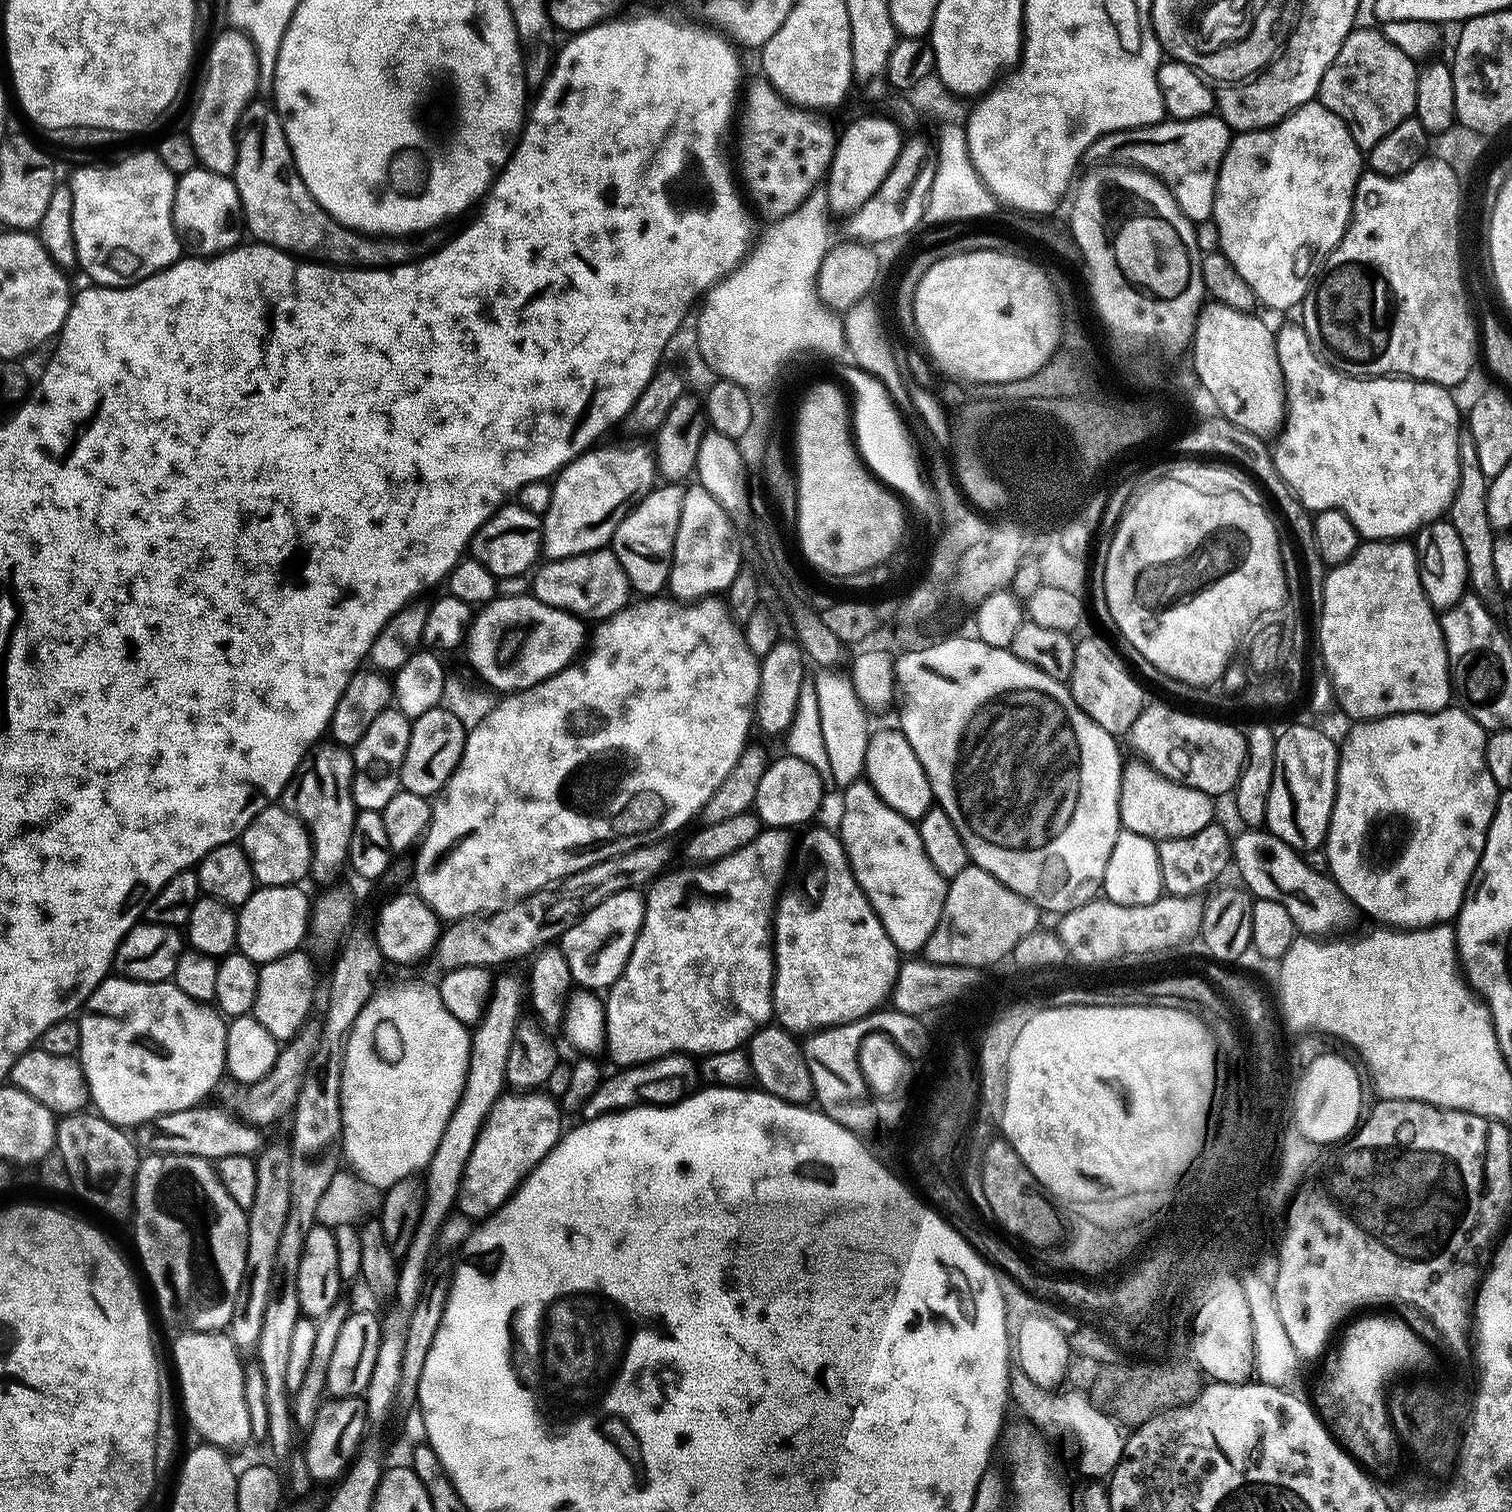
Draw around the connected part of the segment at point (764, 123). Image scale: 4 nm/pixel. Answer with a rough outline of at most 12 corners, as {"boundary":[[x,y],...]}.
{"boundary":[[767,79],[742,96],[736,160],[762,215],[827,177],[838,136]]}

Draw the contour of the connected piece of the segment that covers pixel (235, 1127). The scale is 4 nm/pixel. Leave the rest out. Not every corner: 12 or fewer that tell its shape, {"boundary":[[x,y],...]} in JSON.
{"boundary":[[218,1108],[156,1117],[138,1138],[152,1154],[206,1161],[252,1156],[252,1128]]}

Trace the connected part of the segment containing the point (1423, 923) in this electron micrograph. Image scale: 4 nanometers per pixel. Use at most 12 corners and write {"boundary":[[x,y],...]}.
{"boundary":[[1459,706],[1351,725],[1328,871],[1381,925],[1455,921],[1498,787]]}

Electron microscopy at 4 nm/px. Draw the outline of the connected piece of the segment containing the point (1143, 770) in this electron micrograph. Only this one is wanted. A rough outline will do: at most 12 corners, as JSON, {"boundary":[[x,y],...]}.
{"boundary":[[1143,759],[1120,773],[1120,823],[1159,842],[1213,823],[1213,797]]}

